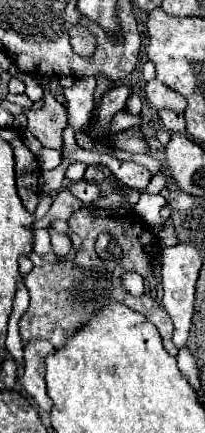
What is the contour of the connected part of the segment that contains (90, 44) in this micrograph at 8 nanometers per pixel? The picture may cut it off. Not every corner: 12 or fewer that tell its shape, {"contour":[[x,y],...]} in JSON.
{"contour":[[81,23],[69,27],[77,55],[93,57],[95,35]]}

